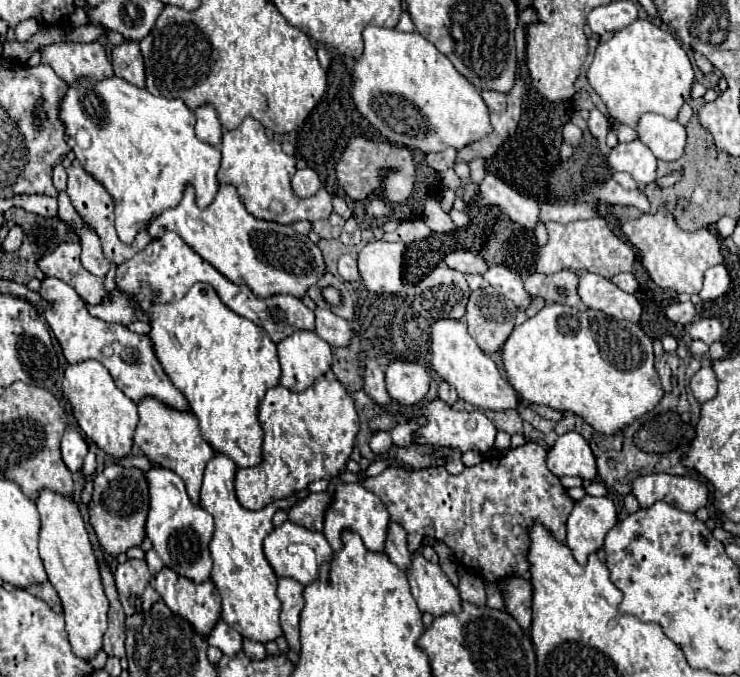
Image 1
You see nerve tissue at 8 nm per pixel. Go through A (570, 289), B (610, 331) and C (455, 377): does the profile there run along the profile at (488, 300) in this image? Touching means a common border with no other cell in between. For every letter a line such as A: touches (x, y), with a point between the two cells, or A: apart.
A: apart
B: touches (506, 339)
C: touches (475, 340)

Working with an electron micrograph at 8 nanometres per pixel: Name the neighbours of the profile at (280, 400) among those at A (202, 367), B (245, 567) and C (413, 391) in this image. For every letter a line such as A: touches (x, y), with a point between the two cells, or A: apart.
A: touches (262, 430)
B: touches (238, 499)
C: apart

